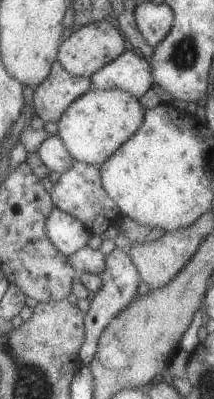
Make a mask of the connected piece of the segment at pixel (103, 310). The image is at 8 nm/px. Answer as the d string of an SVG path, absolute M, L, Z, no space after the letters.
M114 248L108 256L105 257L105 270L100 274L102 280L101 288L91 298L89 308L84 313L84 339L78 350L78 357L81 365L88 366L92 361L93 355L97 350L97 339L100 338L102 330L108 325L108 322L118 315L137 295L137 286L139 286L139 275L130 256L125 255L121 250Z

